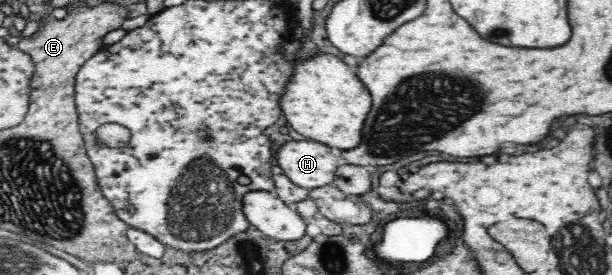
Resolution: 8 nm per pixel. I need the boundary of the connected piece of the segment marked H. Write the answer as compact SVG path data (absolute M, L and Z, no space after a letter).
M290 140L282 146L274 148L274 164L277 164L282 173L296 186L312 190L318 186L331 185L336 176L336 168L342 161L332 154L330 147L325 144L310 140Z

